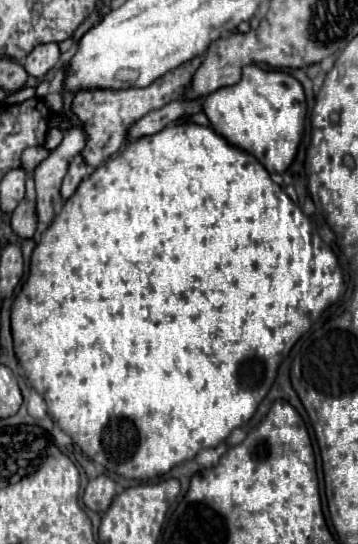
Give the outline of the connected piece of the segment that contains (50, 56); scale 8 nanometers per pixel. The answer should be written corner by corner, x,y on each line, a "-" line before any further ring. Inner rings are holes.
50,42
50,44
40,44
36,46
30,56
26,58
26,72
34,78
42,78
48,70
54,68
54,64
58,62
60,58
60,50
58,50
58,44

